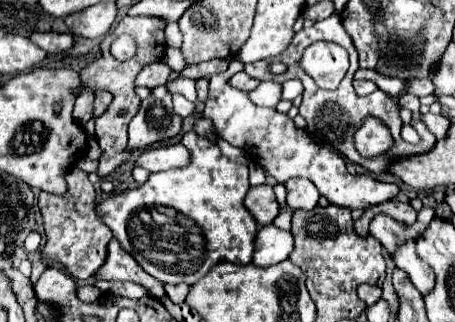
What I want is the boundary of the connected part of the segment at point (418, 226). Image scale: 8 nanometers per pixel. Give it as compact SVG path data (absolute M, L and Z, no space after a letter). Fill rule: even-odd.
M422 207L416 223L412 227L406 227L406 225L398 223L390 215L374 215L374 219L370 221L370 233L388 249L388 253L392 253L404 241L420 237L424 229L430 225L432 219L434 219L434 209L432 207Z

